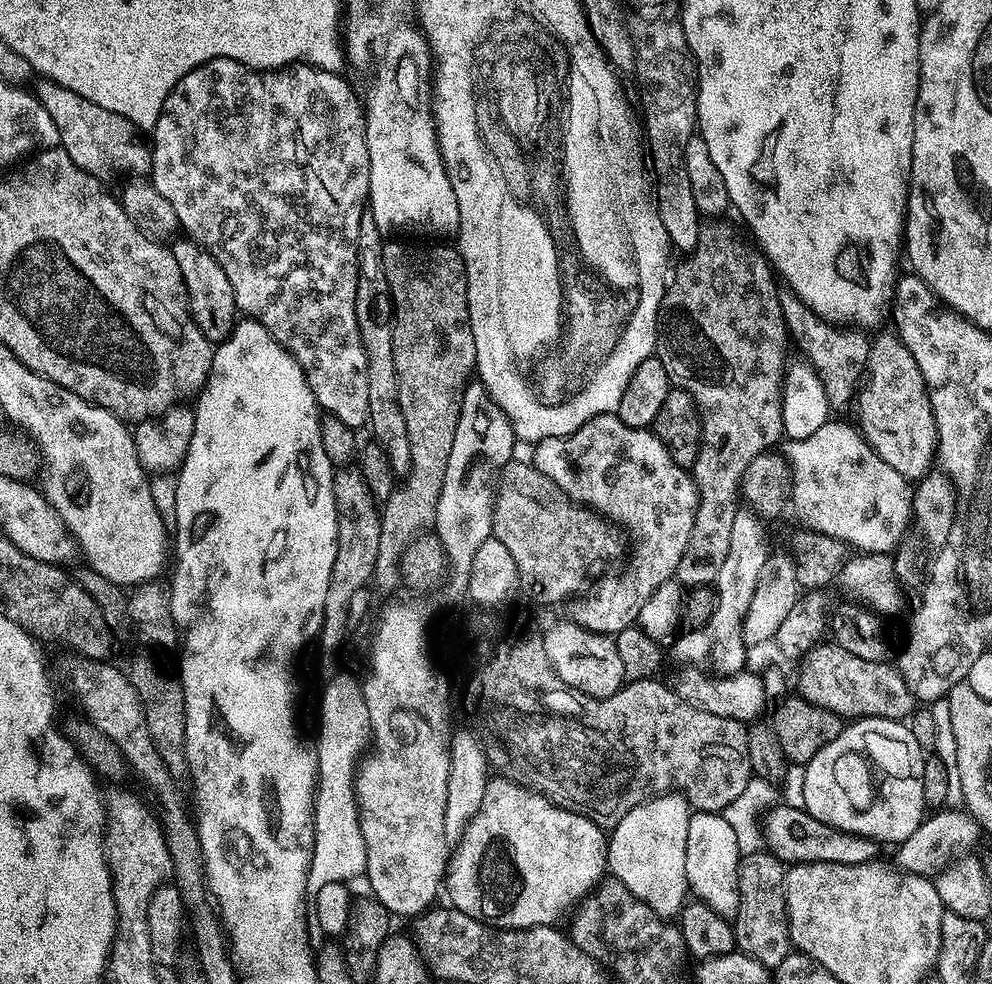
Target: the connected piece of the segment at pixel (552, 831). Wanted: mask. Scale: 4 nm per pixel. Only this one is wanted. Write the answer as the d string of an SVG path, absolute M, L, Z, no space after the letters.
M492 778L485 786L477 813L451 849L446 892L448 888L451 907L495 928L555 925L560 912L572 903L575 905L601 881L607 866L608 836L597 824L577 812L551 804L546 797L513 780Z

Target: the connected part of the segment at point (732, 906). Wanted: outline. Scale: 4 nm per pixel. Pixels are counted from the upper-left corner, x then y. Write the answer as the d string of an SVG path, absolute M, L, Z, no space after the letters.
M693 811L686 840L686 874L689 889L701 903L710 906L720 917L735 919L741 895L738 894L740 851L734 830L723 813Z

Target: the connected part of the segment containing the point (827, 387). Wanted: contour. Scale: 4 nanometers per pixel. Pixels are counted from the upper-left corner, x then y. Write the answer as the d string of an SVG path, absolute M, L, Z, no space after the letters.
M791 290L781 291L780 305L795 347L797 344L804 351L803 359L812 366L822 382L829 409L844 408L851 400L853 403L862 380L862 366L868 362L869 337L864 337L867 335L860 330L829 324L818 314L814 314L814 310L807 308Z

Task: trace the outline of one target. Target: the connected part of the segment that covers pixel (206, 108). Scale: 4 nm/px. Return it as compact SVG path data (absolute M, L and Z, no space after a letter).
M225 56L208 60L206 63L198 65L194 70L183 73L180 79L173 83L172 92L165 98L158 122L150 133L150 139L152 139L152 148L150 144L150 160L152 156L152 176L150 175L150 182L158 190L158 194L162 194L162 198L166 198L166 202L170 202L170 206L174 206L174 212L178 214L180 228L183 231L188 231L185 233L195 240L200 247L206 249L222 266L222 270L226 270L226 278L230 278L230 286L234 286L234 298L236 299L237 309L247 319L258 321L296 359L298 366L302 366L302 370L306 374L306 382L310 386L310 390L321 409L325 413L339 418L340 421L346 422L346 426L350 426L354 430L360 430L360 427L365 427L368 424L368 379L366 378L366 350L362 346L362 334L358 334L358 314L356 313L356 287L360 281L356 262L356 243L360 237L360 223L362 222L362 214L366 210L368 187L370 186L370 154L366 146L365 105L362 103L361 97L360 100L356 97L355 90L343 80L344 78L343 75L335 72L324 72L320 68L312 67L310 64L290 64L286 68L257 70L247 68L246 65L238 63L237 60L231 60Z

